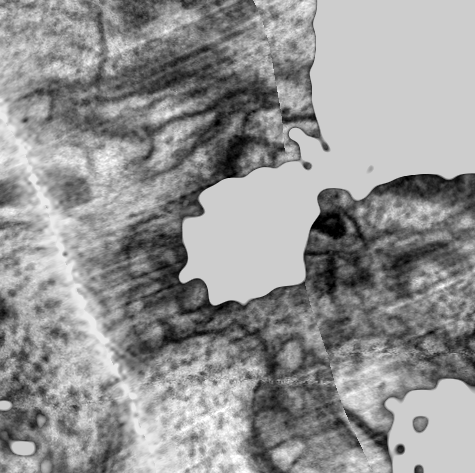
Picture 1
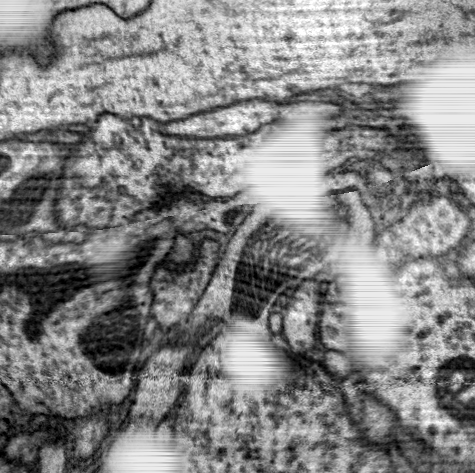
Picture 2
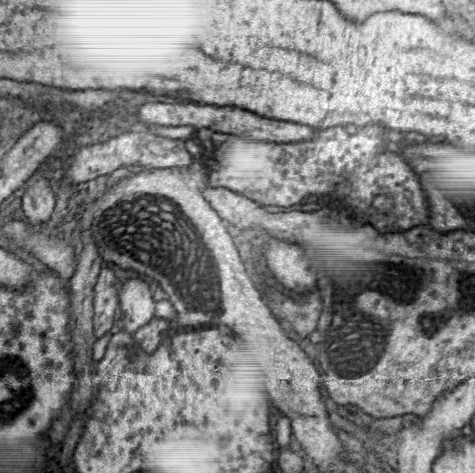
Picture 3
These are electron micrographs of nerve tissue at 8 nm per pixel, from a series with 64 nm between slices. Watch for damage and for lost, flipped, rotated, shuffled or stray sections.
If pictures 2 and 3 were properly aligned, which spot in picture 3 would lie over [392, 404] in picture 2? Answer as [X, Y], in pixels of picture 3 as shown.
[71, 403]

